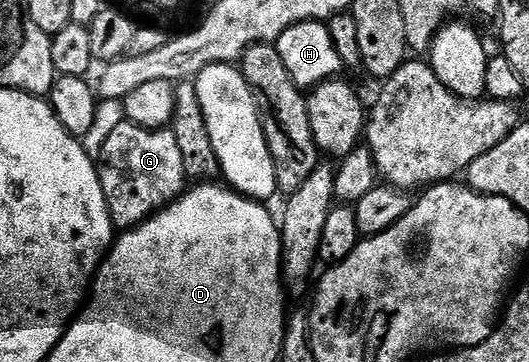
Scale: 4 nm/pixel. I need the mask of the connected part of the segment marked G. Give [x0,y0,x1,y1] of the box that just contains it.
[97,120,189,232]

